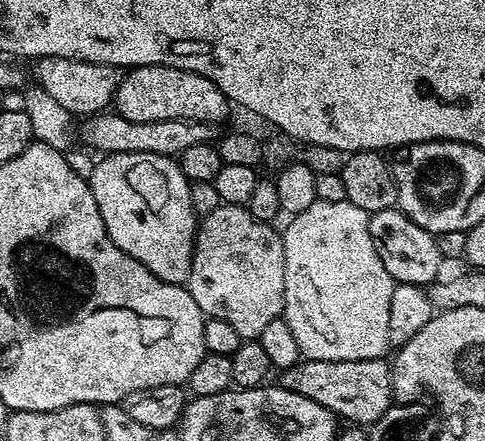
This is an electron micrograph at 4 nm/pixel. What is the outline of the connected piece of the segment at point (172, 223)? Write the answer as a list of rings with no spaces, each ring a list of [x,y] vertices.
[[[150,152],[106,154],[99,160],[101,162],[93,168],[92,174],[90,173],[90,185],[94,192],[94,200],[98,200],[98,212],[102,212],[102,224],[106,224],[106,232],[110,236],[110,240],[114,240],[114,244],[118,244],[118,248],[122,248],[122,252],[126,252],[126,256],[134,256],[134,260],[138,260],[138,264],[150,268],[150,272],[154,272],[154,276],[158,276],[164,282],[187,283],[192,271],[192,248],[196,241],[198,219],[194,208],[190,204],[190,183],[186,175],[180,170],[179,161],[175,158],[167,158],[166,156],[154,156]]]

